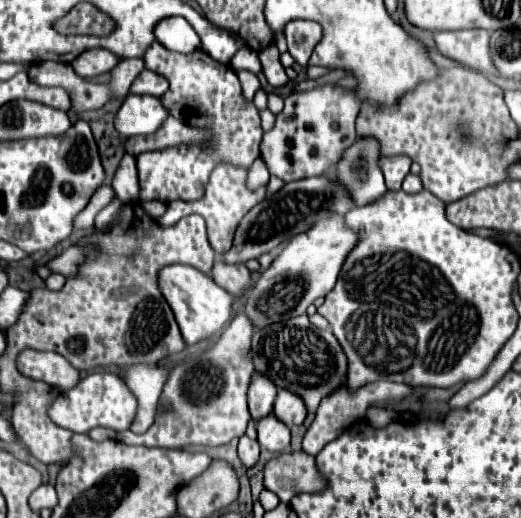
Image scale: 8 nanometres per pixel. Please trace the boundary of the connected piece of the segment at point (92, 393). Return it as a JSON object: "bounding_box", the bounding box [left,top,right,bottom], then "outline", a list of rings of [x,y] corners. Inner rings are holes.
{"bounding_box":[48,373,136,433],"outline":[[[92,373],[84,377],[74,389],[64,391],[62,397],[58,397],[52,403],[48,415],[56,425],[72,433],[88,433],[94,427],[108,427],[114,431],[124,431],[130,427],[136,415],[136,399],[120,377],[112,373]]]}

